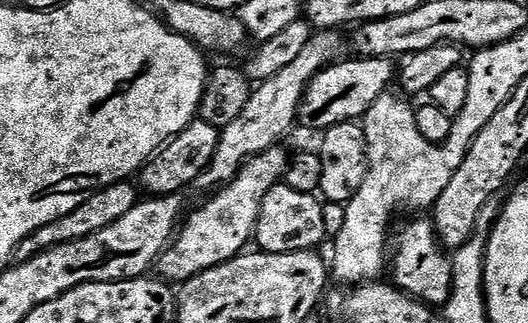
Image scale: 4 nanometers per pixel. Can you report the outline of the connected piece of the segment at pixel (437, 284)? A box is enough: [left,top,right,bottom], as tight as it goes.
[389,218,453,306]

